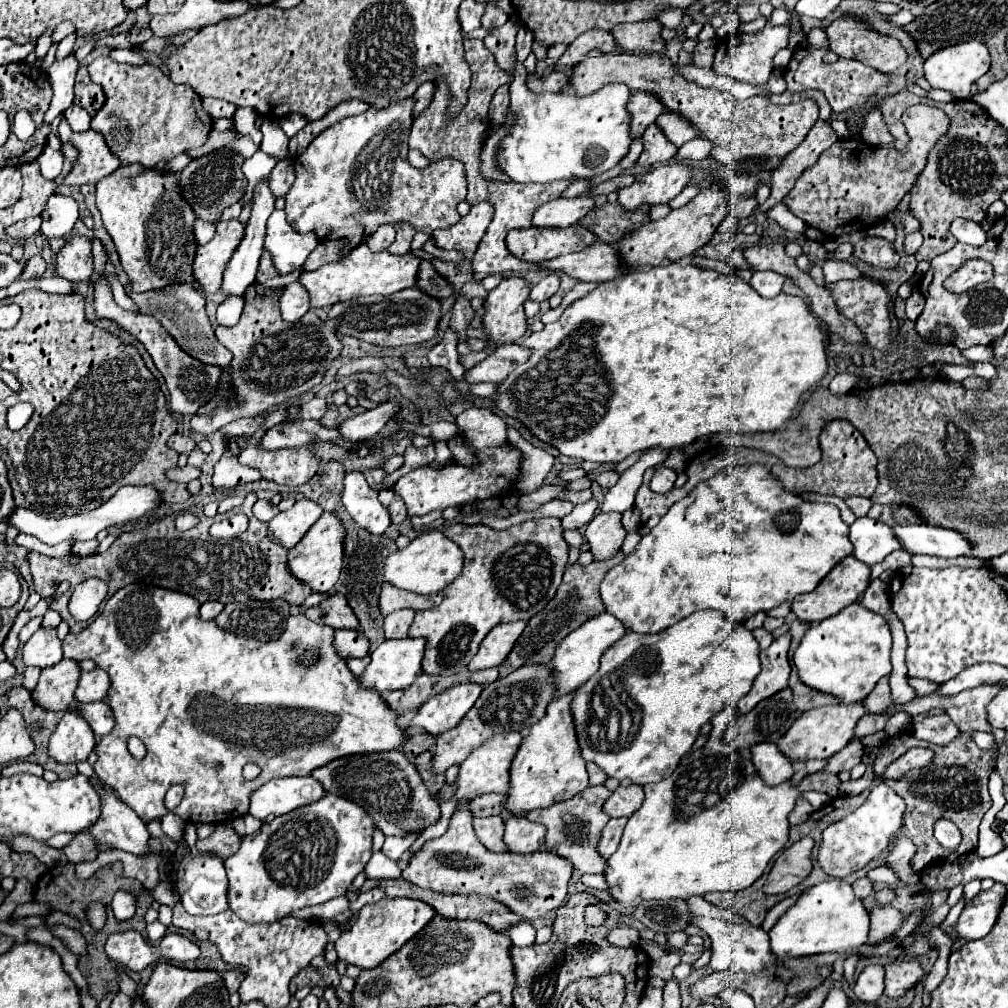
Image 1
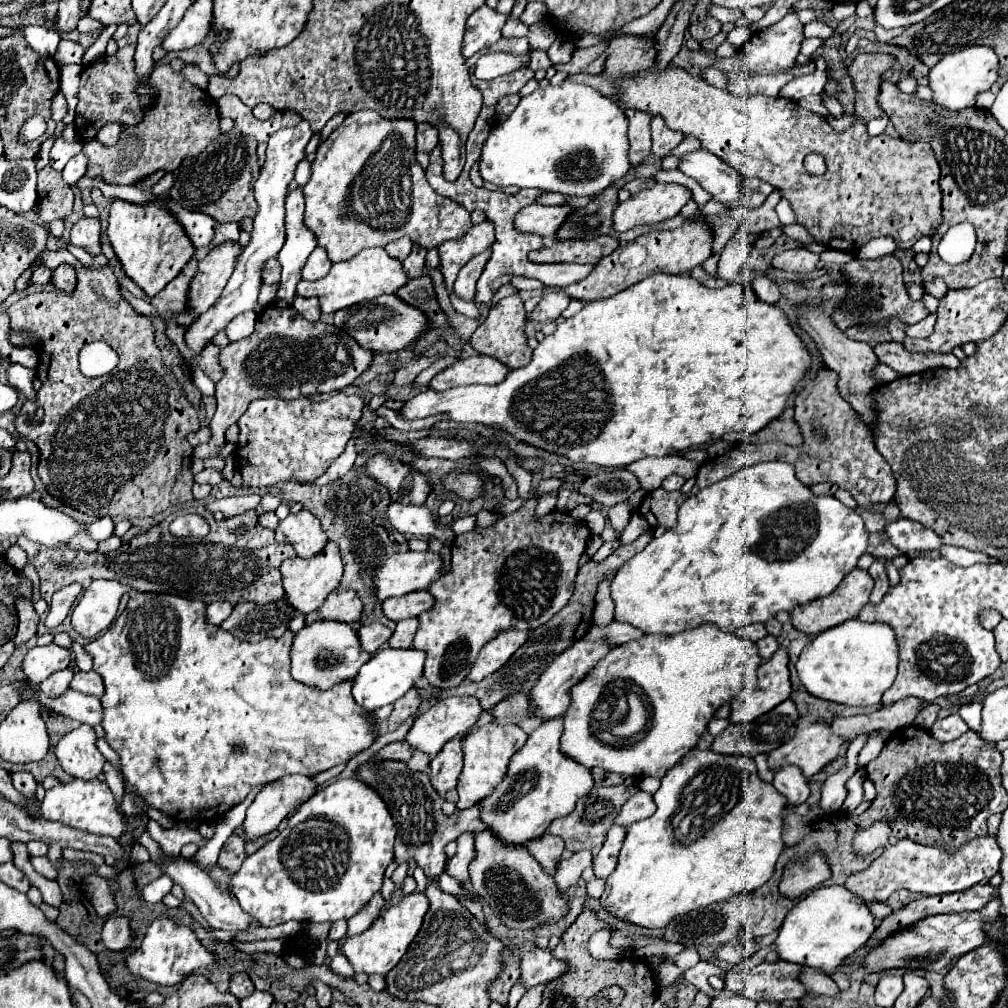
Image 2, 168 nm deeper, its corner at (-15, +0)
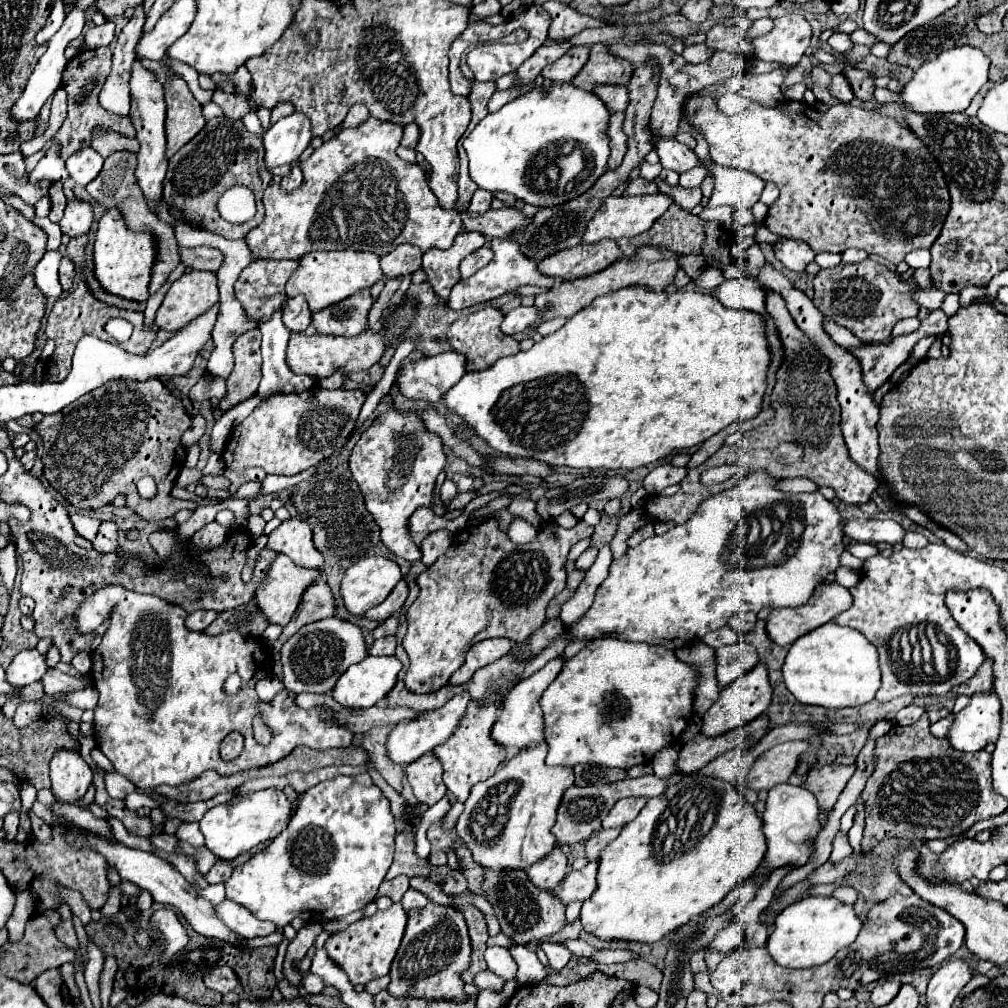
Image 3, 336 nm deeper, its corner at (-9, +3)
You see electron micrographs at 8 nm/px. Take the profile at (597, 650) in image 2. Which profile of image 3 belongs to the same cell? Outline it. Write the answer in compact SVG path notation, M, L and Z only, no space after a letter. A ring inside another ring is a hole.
M554 658L542 670L538 670L530 678L522 680L508 692L508 696L502 702L502 714L498 716L498 720L494 722L494 728L490 732L490 736L496 744L500 744L504 748L514 748L516 752L542 744L542 710L538 708L538 700L540 700L542 692L548 688L548 684L558 676L562 666L564 666L564 660Z

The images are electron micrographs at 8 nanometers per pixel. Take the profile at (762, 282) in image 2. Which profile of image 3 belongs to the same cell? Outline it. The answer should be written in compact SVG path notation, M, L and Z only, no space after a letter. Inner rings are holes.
M754 278L726 280L716 288L714 298L726 308L740 308L740 310L760 314L764 324L768 320L768 314L764 308L764 290Z

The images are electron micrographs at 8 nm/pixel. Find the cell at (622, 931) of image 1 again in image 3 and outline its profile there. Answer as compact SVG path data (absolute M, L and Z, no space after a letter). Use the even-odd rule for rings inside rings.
M543 942L541 947L548 957L549 966L560 971L569 962L570 951L561 943Z

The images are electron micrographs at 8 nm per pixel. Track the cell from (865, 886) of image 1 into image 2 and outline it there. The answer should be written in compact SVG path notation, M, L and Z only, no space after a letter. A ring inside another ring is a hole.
M996 835L972 839L954 853L946 853L936 847L916 843L912 839L900 839L896 845L888 845L884 853L878 859L874 859L868 869L850 876L844 887L864 901L885 902L896 889L902 887L918 895L944 895L964 891L980 883L982 879L988 881L992 875L999 872L1000 859L1001 852Z

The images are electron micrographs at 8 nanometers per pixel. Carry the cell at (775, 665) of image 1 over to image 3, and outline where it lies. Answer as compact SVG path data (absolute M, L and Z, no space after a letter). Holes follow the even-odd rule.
M756 664L754 670L750 670L746 676L742 676L734 684L730 684L730 688L724 688L720 692L720 698L702 716L702 734L708 738L714 738L714 736L722 736L730 730L736 730L748 722L752 722L760 714L764 714L766 708L770 706L770 700L772 700L772 692L770 692L766 668L762 668L762 664Z

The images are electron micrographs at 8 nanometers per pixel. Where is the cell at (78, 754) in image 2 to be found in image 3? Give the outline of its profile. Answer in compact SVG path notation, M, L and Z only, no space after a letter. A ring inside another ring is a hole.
M58 752L50 762L52 794L58 804L74 804L92 784L92 770L78 752Z

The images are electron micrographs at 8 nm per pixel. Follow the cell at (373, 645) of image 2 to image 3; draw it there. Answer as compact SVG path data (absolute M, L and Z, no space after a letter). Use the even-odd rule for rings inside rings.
M390 616L386 622L380 622L380 626L374 630L374 638L384 638L384 636L394 636L398 630L400 618L398 616Z

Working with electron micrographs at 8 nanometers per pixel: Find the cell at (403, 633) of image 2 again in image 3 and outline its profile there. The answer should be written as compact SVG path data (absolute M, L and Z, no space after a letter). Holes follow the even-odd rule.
M388 636L388 638L378 638L372 648L368 650L368 654L372 656L392 656L396 650L396 638Z

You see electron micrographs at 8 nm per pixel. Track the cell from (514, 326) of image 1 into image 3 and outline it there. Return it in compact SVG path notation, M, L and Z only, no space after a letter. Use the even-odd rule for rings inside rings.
M486 306L482 310L476 310L468 316L462 316L460 320L456 320L450 330L448 330L448 344L452 346L452 350L460 352L462 356L466 356L466 372L474 372L474 370L486 370L490 368L496 360L510 356L510 354L518 354L520 346L518 340L514 340L512 336L504 336L500 332L500 324L502 324L504 316L500 310Z

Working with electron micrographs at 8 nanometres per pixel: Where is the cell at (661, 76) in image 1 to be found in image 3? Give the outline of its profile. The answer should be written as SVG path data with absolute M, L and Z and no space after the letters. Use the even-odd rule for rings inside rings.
M702 94L686 102L686 120L704 134L716 164L752 172L778 186L780 196L768 206L764 226L778 236L806 240L814 252L840 254L846 248L862 248L868 254L900 264L908 252L934 244L950 212L948 184L930 150L910 128L904 128L886 114L850 104L836 104L828 112L816 112L814 106L810 110L804 102L784 100L774 108L755 103L748 115L741 114L741 120L728 120L718 112L716 102Z

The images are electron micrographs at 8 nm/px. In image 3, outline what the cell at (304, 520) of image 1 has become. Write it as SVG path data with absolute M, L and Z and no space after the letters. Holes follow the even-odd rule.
M290 518L282 522L276 530L272 530L266 548L276 554L288 556L300 568L320 570L324 564L322 554L314 548L310 526L298 518Z

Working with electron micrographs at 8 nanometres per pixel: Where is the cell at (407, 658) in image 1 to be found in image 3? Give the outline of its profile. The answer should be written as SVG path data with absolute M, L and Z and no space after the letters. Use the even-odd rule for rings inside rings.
M366 656L340 676L332 698L346 708L376 706L396 684L400 670L402 664L396 656Z

